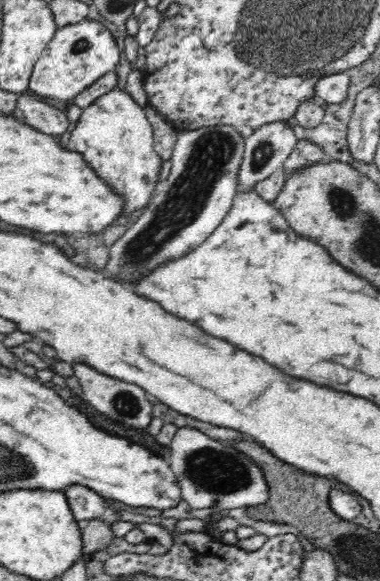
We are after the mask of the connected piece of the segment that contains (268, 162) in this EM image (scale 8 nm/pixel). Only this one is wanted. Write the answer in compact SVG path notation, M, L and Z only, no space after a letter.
M273 123L256 131L251 137L245 138L244 157L237 176L238 193L255 192L259 183L269 179L279 167L284 167L284 163L290 159L297 143L293 128L285 123Z

